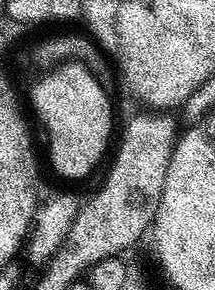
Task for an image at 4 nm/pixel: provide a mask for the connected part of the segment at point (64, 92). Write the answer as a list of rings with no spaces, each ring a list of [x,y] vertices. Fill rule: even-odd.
[[[62,62],[40,76],[42,78],[33,86],[33,110],[49,141],[49,162],[54,172],[65,178],[85,178],[100,164],[109,146],[109,133],[113,130],[113,110],[105,99],[102,79],[82,62]]]

